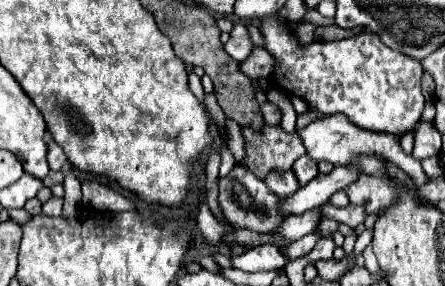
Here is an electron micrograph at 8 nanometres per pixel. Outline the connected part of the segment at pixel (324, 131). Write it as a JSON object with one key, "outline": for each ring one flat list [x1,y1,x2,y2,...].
{"outline":[[324,116,318,118,314,122,310,122,304,130,298,132,308,156,312,156,314,160,328,160,332,164,350,164,356,156,378,156,388,160,390,164,396,164,398,168,402,168,404,172,408,172,408,176,412,176,416,180,416,186,422,186,426,182,426,174,422,172,420,160,414,160,412,156,404,154,404,150,400,148,398,136,392,134,384,134,384,132,370,132,370,130,362,130,358,126,354,126,346,116]]}

